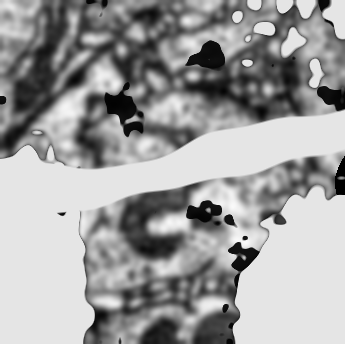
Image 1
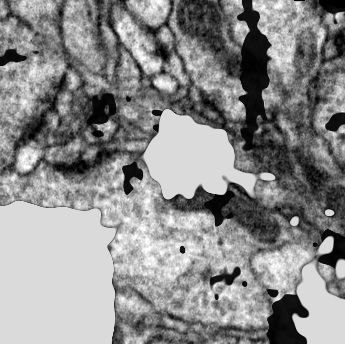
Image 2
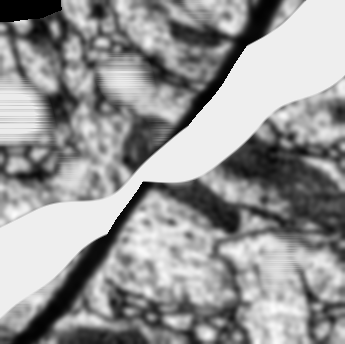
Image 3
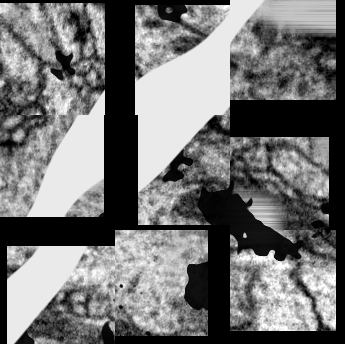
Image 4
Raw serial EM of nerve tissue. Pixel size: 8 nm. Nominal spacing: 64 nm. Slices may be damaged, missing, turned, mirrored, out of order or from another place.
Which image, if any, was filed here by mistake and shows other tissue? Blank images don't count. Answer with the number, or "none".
none

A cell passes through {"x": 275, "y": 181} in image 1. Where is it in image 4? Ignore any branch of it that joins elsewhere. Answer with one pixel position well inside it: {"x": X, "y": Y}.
{"x": 15, "y": 120}

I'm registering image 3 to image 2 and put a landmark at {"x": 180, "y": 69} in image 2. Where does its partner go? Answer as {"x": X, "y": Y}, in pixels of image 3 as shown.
{"x": 115, "y": 24}

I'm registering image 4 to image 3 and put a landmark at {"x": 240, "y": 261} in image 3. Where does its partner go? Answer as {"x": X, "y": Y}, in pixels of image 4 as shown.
{"x": 244, "y": 275}

